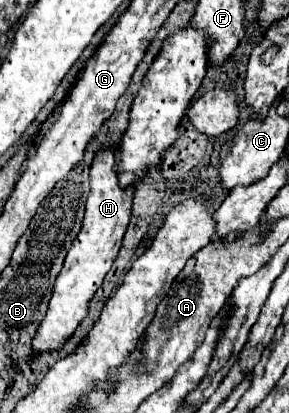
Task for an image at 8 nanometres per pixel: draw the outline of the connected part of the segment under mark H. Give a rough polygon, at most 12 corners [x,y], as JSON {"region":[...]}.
{"region":[[115,149],[95,151],[85,219],[55,281],[35,351],[87,317],[129,225]]}

